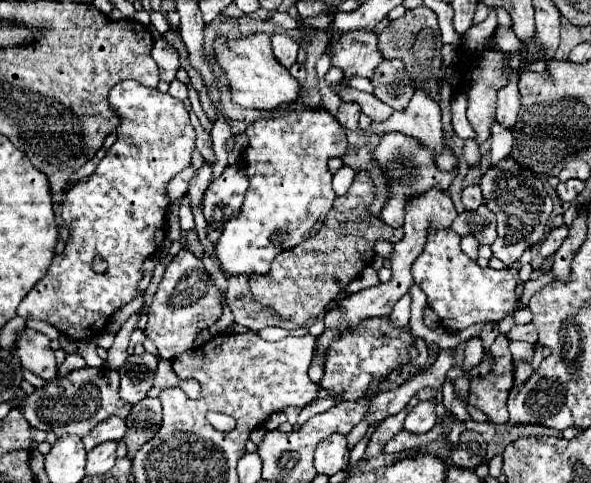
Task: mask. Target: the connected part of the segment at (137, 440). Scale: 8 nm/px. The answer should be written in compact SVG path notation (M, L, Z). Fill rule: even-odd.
M143 399L137 405L133 405L131 413L127 415L129 431L125 435L125 445L129 451L129 457L133 457L139 447L147 443L147 439L153 439L155 433L161 427L161 403L159 399Z

